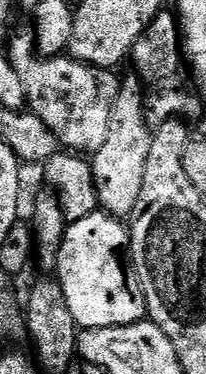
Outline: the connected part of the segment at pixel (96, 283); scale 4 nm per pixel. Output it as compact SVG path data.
M102 210L66 225L60 248L57 279L65 290L69 314L80 329L124 328L147 316L147 303L135 265L131 262L128 225Z

